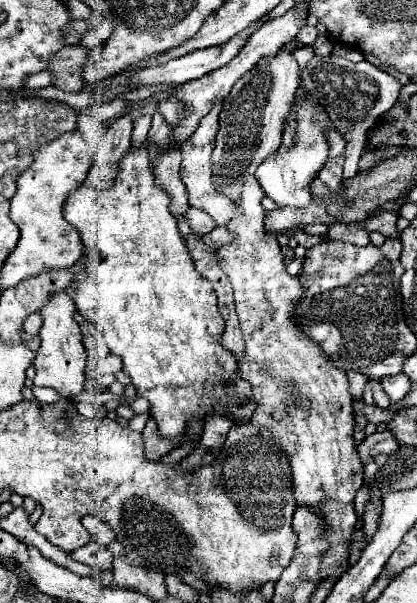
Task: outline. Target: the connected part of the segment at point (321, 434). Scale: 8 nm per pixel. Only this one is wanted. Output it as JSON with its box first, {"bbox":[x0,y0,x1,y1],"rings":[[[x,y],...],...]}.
{"bbox":[211,47,363,579],"rings":[[[281,47],[275,57],[261,59],[255,69],[251,69],[233,85],[231,93],[223,99],[223,109],[219,115],[219,133],[215,139],[211,165],[213,165],[215,189],[221,195],[227,195],[229,199],[235,199],[239,203],[235,211],[235,219],[231,219],[231,223],[227,225],[227,229],[233,231],[237,237],[233,243],[217,249],[219,265],[223,273],[229,277],[235,291],[235,313],[239,317],[241,333],[245,339],[245,353],[237,357],[237,371],[241,379],[247,379],[251,383],[253,395],[259,395],[257,409],[251,421],[255,425],[267,427],[291,457],[295,501],[305,503],[305,505],[315,505],[321,511],[321,515],[325,515],[325,521],[329,525],[327,541],[331,543],[321,563],[321,579],[325,579],[325,577],[339,577],[349,567],[347,549],[353,535],[353,527],[357,523],[353,497],[363,483],[363,473],[361,473],[363,467],[361,467],[355,441],[353,441],[355,419],[351,411],[351,393],[349,393],[347,375],[333,365],[331,357],[327,357],[325,351],[313,339],[309,339],[309,335],[303,333],[303,329],[299,327],[295,319],[297,303],[305,291],[301,287],[301,281],[297,277],[291,277],[285,271],[277,237],[267,235],[263,229],[265,211],[261,207],[261,199],[265,197],[265,193],[253,175],[257,165],[263,163],[267,155],[275,153],[281,145],[283,121],[293,103],[293,95],[299,87],[299,65],[295,57],[291,55],[293,55],[291,51]]]}

